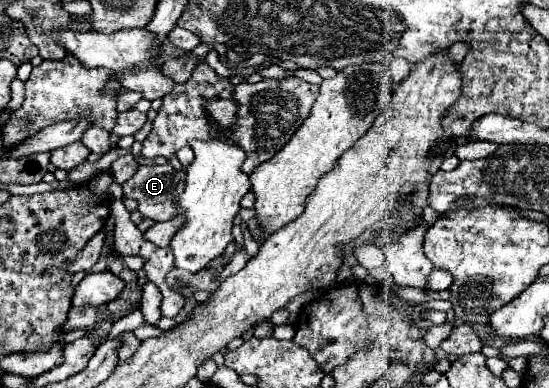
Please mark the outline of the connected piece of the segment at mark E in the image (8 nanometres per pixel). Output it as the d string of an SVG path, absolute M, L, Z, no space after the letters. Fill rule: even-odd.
M140 166L124 184L124 198L136 200L138 212L154 222L176 216L176 198L184 192L184 170L164 166Z

